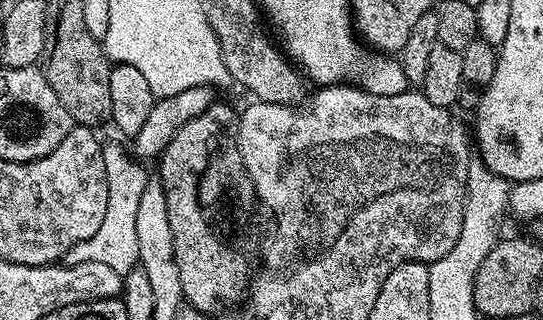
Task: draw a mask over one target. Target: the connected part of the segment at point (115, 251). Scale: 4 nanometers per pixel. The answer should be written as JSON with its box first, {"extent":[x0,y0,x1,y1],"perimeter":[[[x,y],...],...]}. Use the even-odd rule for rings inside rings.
{"extent":[70,142,148,275],"perimeter":[[[114,142],[103,145],[104,172],[108,176],[108,212],[104,212],[104,224],[100,224],[96,236],[70,249],[70,262],[108,264],[117,274],[124,275],[139,265],[140,244],[136,244],[136,208],[140,204],[140,192],[144,192],[148,175],[129,153],[127,155]]]}

